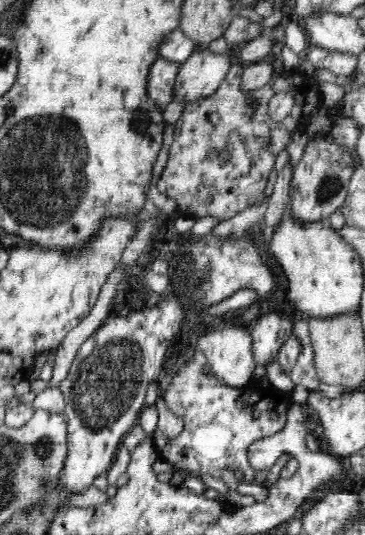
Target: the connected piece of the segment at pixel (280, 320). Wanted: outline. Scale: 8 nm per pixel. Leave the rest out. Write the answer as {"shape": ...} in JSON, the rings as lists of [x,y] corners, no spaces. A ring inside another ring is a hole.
{"shape":[[[265,310],[250,332],[253,360],[267,367],[276,360],[280,348],[293,335],[293,324],[288,318]]]}

